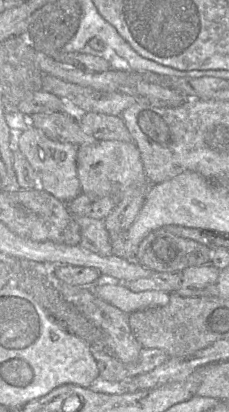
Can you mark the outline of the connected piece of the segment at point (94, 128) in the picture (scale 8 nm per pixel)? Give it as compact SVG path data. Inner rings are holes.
M86 112L77 121L85 133L95 137L98 141L133 142L121 116Z

